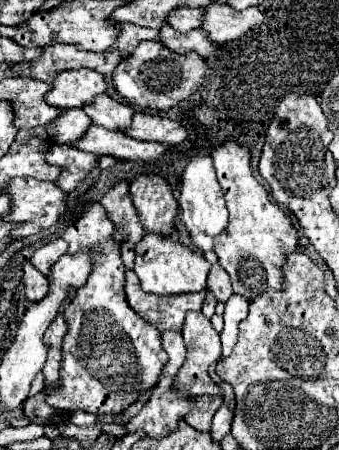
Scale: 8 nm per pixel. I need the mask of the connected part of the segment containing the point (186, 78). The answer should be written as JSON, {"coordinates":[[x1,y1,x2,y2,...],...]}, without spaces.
{"coordinates":[[139,42,137,48,123,58,113,72,113,86,119,96,131,104,151,110,169,110,177,106,181,100,189,98,193,92,201,88,207,76,207,64,197,52,177,54,165,48,161,42]]}

